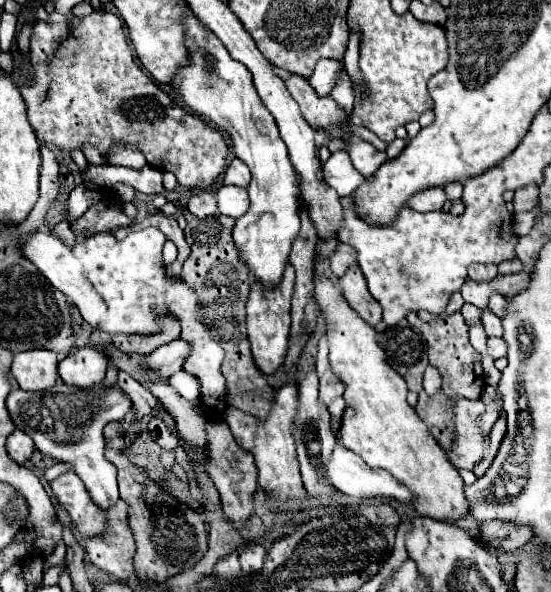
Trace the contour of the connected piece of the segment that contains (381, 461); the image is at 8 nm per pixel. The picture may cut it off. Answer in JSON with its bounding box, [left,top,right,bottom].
[315,275,469,523]

